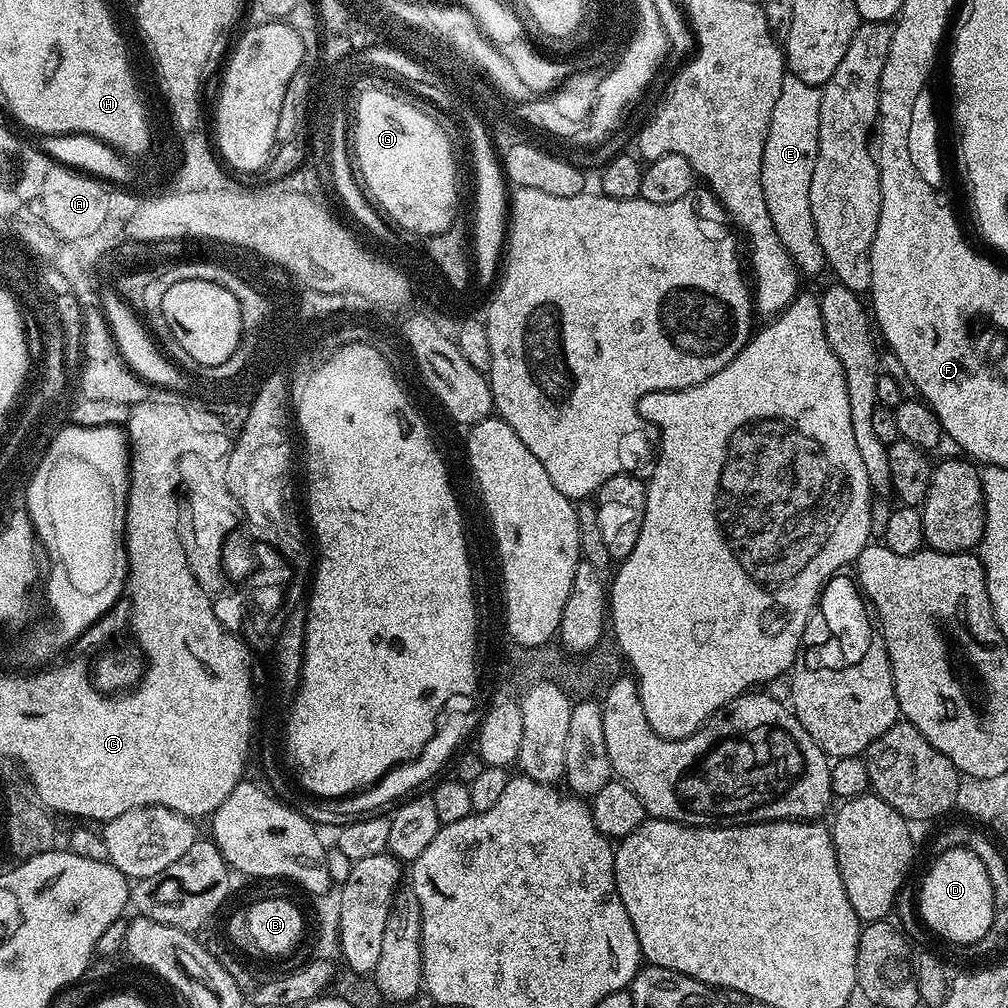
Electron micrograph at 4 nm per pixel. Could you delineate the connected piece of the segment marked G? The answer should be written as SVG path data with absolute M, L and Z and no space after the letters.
M370 89L361 94L358 102L354 106L356 112L356 148L354 144L354 154L356 150L356 164L360 167L359 179L366 189L367 195L378 205L379 211L393 225L405 228L408 232L417 232L421 238L436 236L439 232L445 232L451 228L456 216L456 156L452 153L452 144L448 141L449 133L432 116L428 116L422 110L415 108L407 99L394 92L384 92L382 89Z

